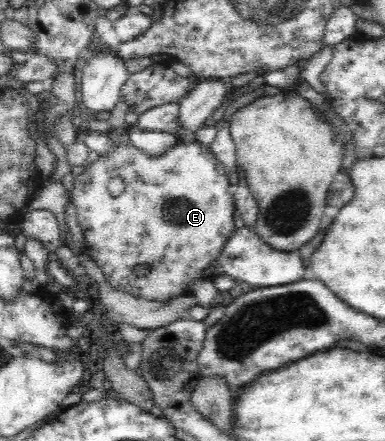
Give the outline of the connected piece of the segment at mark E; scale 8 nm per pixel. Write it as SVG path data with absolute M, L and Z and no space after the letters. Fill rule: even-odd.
M122 139L120 142L117 142L109 154L97 158L97 160L85 168L82 174L74 178L74 188L71 196L71 200L73 200L73 204L77 209L78 224L85 238L85 252L97 262L97 266L101 268L106 281L115 290L153 301L164 301L183 295L185 293L185 286L191 284L193 280L201 279L203 268L209 266L211 262L215 262L215 258L221 252L221 246L227 242L229 234L236 228L233 223L233 210L235 210L234 195L231 191L229 181L225 177L226 167L224 164L212 153L210 148L203 147L198 142L191 142L191 144L179 143L172 149L167 154L163 154L163 156L150 158L147 154L141 152L141 150L133 147L130 141ZM115 177L120 177L125 184L125 190L117 198L111 197L107 189L109 181ZM137 264L149 264L151 271L146 276L137 277L133 274L133 266L137 266Z

